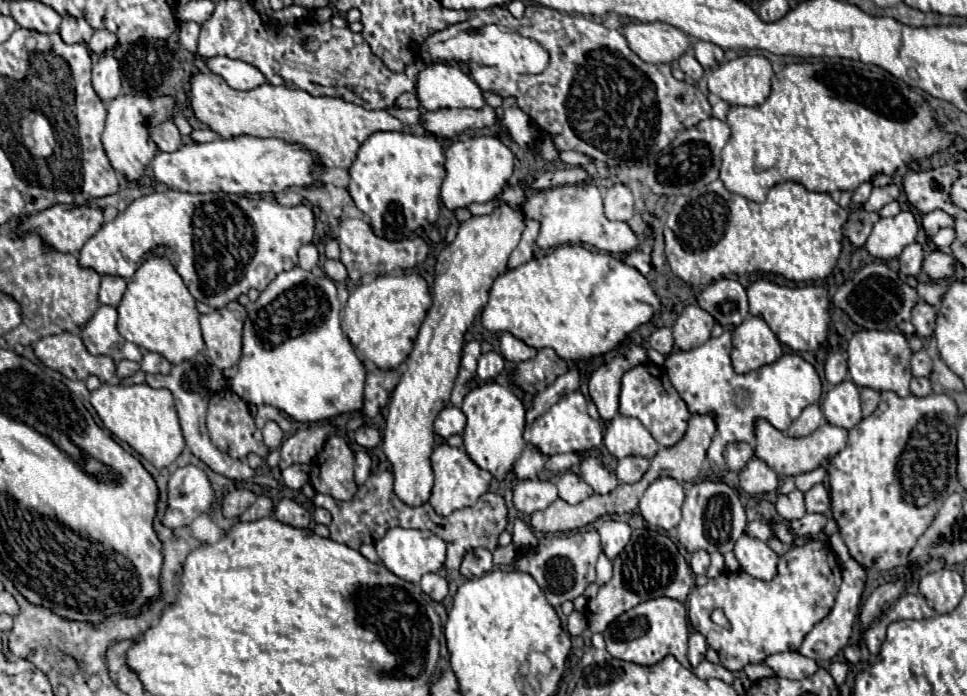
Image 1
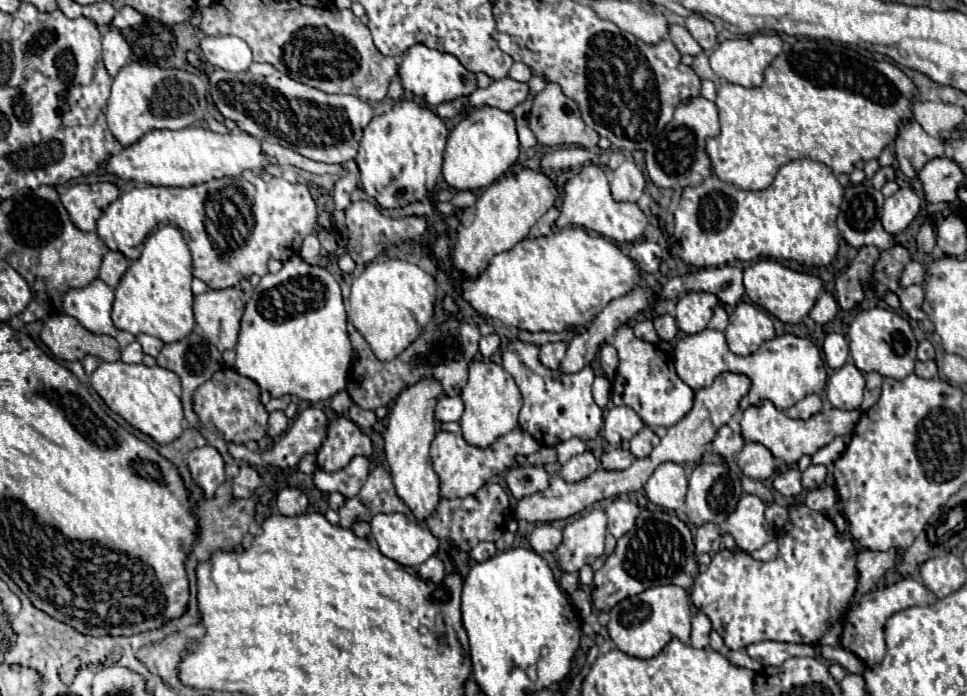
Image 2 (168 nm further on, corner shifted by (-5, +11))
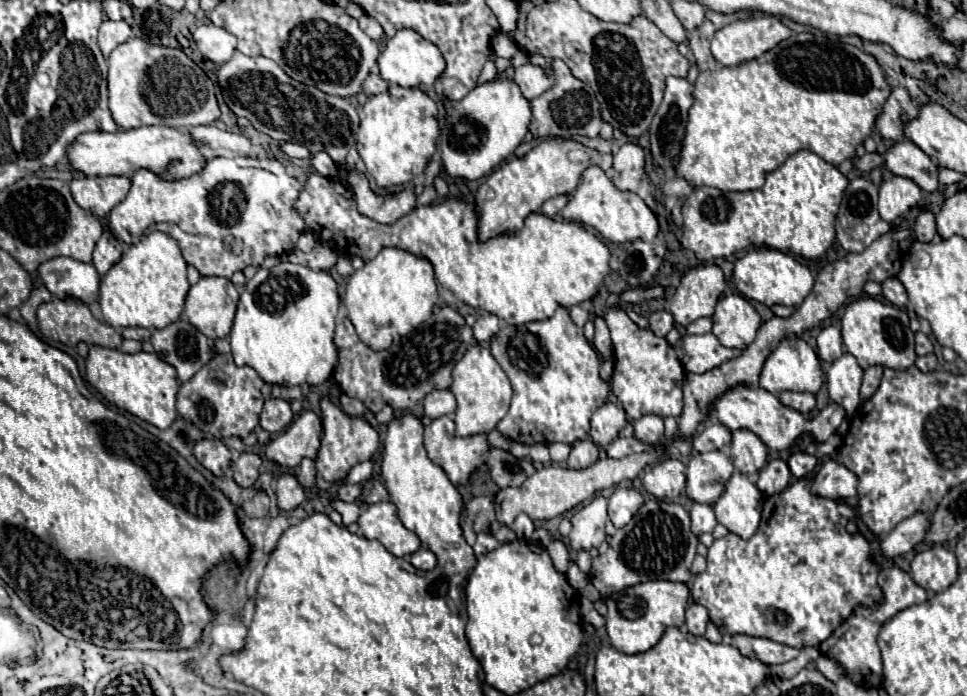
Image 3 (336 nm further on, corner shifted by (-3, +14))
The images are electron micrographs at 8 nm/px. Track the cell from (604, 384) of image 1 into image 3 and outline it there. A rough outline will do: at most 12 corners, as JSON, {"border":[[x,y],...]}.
{"border":[[594,318],[594,348],[604,360],[612,358],[610,332],[604,318]]}

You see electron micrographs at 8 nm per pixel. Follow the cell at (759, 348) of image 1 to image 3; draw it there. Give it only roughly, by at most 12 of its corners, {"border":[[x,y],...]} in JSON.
{"border":[[740,294],[720,298],[712,332],[740,350],[754,342],[762,318]]}

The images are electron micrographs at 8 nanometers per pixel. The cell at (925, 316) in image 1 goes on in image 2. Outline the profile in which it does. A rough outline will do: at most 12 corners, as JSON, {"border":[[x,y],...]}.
{"border":[[910,285],[900,291],[900,307],[910,319],[922,321],[924,289]]}

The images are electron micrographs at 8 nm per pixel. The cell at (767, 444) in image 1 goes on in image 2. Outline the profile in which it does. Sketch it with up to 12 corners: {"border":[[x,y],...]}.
{"border":[[772,401],[742,411],[746,441],[794,465],[852,433],[860,411],[790,419]]}

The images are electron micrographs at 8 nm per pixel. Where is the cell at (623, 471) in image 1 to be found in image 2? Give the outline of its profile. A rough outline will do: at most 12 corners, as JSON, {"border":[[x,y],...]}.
{"border":[[644,425],[630,441],[634,457],[646,457],[658,435]]}

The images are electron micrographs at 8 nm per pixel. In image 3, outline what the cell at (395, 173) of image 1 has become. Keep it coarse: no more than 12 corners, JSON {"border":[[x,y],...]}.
{"border":[[390,86],[368,98],[356,150],[380,188],[424,174],[436,102]]}

